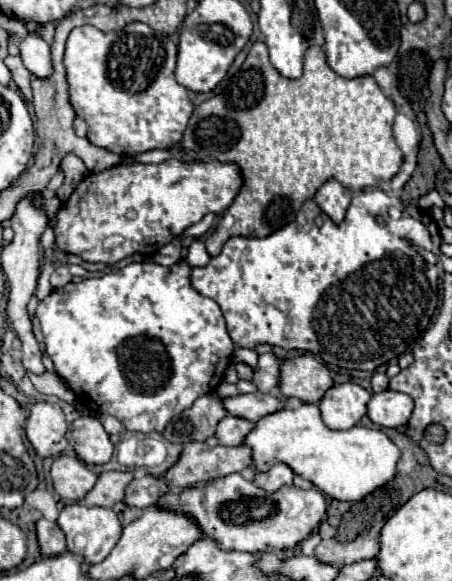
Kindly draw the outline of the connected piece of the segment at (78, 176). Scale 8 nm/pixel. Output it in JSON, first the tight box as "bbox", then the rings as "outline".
{"bbox":[56,153,88,201],"outline":[[[68,153],[68,155],[62,159],[60,169],[64,171],[66,179],[64,179],[64,185],[56,191],[56,197],[58,197],[60,201],[66,201],[66,199],[70,197],[70,193],[76,189],[76,185],[88,175],[88,169],[86,169],[86,165],[82,163],[82,159],[76,157],[74,153]]]}

